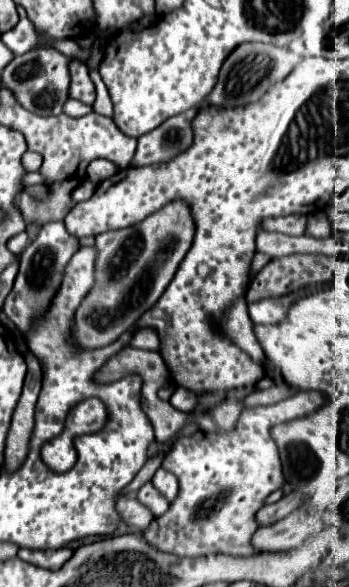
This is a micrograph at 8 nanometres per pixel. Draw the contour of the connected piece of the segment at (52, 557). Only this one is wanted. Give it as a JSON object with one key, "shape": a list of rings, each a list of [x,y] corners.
{"shape":[[[21,548],[19,558],[25,562],[31,562],[35,566],[47,568],[47,570],[57,570],[71,558],[73,550],[70,548],[59,548],[59,550],[29,550]]]}

